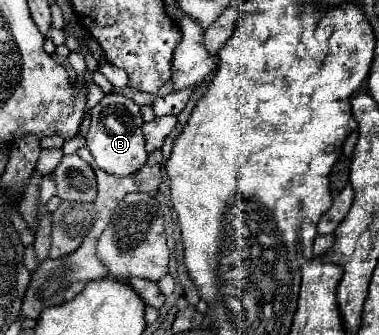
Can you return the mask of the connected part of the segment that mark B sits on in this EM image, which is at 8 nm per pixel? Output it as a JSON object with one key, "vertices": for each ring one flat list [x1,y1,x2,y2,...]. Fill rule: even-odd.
{"vertices":[[119,93,105,95,93,109,91,109,91,129,85,137,87,149,91,151,95,163,115,177,127,177,137,173,145,161,145,139,143,139,143,117,139,113,139,105,135,105,131,99]]}

